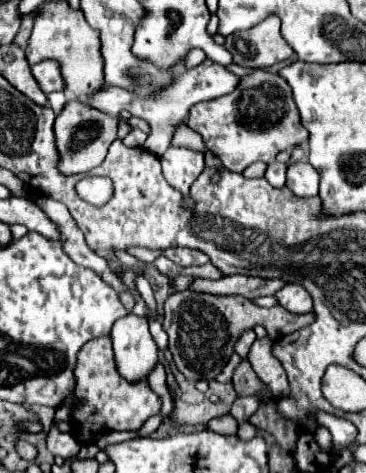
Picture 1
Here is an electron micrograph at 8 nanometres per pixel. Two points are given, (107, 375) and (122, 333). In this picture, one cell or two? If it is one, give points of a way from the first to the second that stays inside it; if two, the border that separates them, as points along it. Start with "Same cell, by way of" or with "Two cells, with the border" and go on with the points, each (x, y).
Two cells, with the border (110, 337), (114, 350), (116, 369), (120, 377), (123, 377), (124, 381), (132, 385), (148, 381)

